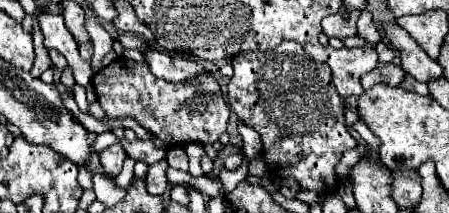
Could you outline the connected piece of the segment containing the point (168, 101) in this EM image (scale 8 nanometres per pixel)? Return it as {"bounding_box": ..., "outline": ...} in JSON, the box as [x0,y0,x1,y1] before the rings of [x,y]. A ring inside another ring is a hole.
{"bounding_box":[92,58,228,146],"outline":[[[116,58],[112,64],[98,70],[92,78],[98,104],[108,118],[134,118],[146,132],[160,138],[166,146],[184,146],[186,142],[212,144],[226,132],[228,106],[216,80],[208,74],[190,82],[172,84],[150,74],[146,62]]]}

